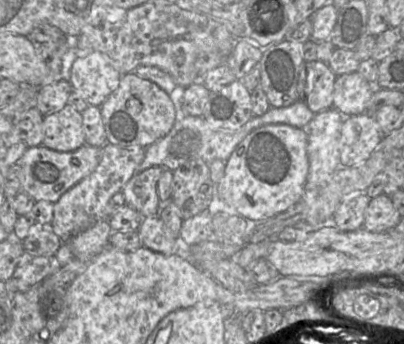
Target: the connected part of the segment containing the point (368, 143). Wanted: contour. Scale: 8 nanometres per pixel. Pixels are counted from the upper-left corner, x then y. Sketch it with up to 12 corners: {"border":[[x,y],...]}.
{"border":[[373,115],[346,117],[340,165],[363,164],[383,137]]}

